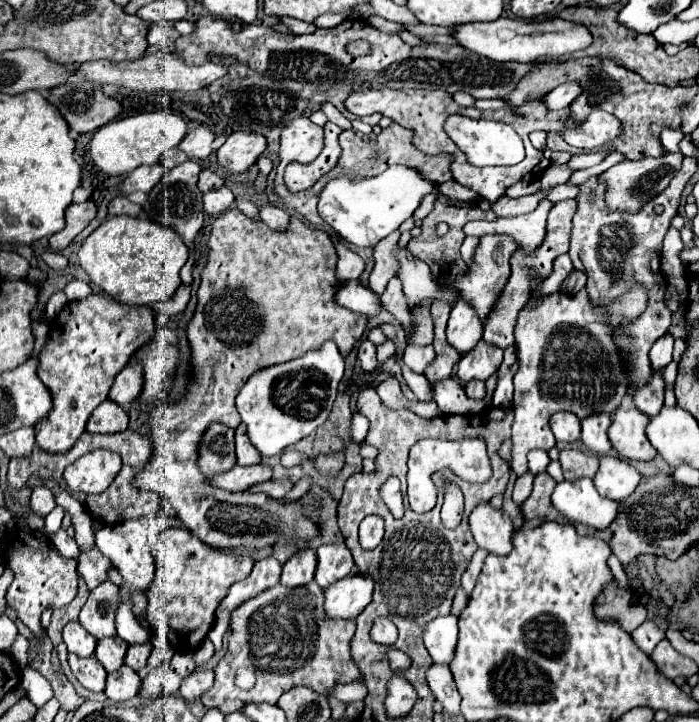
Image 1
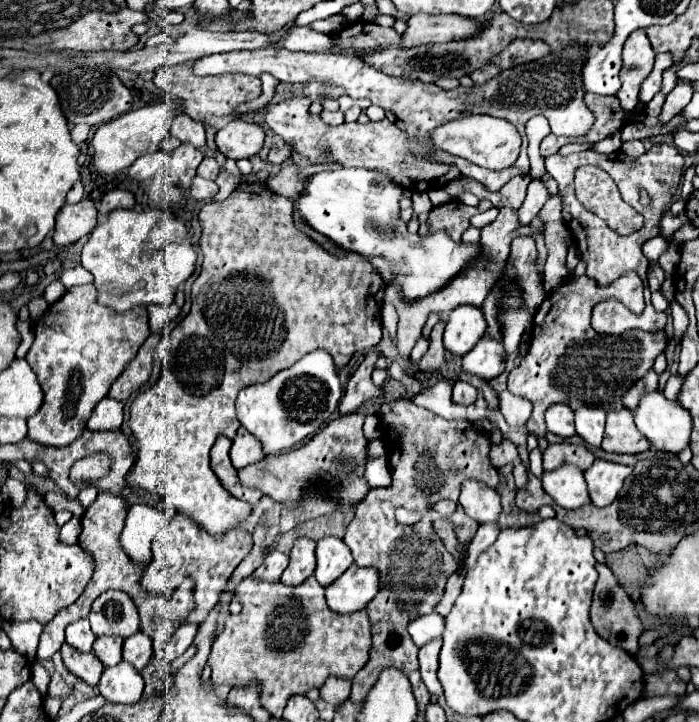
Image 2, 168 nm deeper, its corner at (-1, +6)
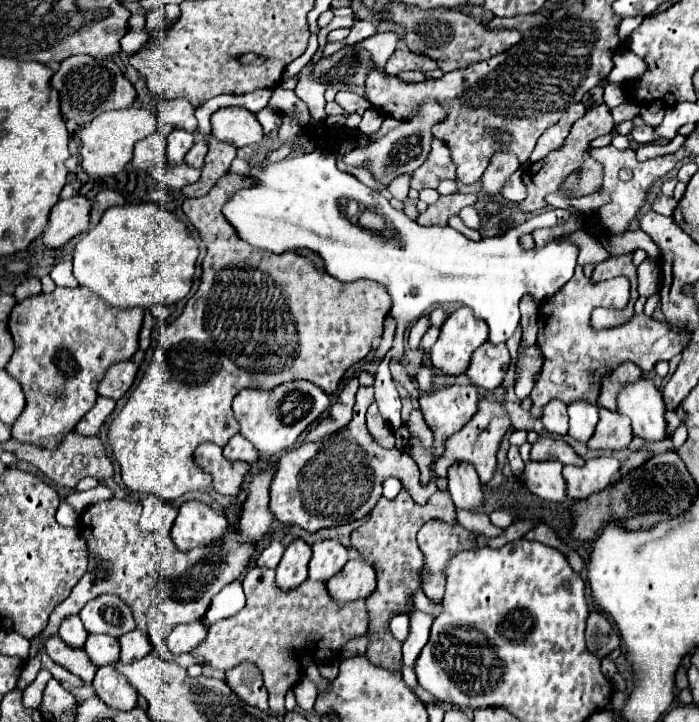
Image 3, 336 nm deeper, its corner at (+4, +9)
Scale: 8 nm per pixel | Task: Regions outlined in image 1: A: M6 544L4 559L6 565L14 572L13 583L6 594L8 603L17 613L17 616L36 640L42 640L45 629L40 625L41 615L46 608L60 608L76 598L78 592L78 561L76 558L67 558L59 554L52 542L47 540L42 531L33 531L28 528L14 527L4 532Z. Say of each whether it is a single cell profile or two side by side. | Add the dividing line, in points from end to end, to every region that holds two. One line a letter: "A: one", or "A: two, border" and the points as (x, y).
A: one

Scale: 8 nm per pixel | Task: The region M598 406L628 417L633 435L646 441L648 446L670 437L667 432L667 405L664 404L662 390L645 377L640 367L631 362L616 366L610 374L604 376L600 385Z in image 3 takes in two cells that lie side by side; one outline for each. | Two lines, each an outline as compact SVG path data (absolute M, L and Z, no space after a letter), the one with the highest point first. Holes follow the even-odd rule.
M631 362L616 366L615 369L610 371L610 374L605 375L602 379L598 406L609 411L618 412L617 398L620 390L623 390L626 382L637 382L644 377L642 369Z
M640 378L637 382L626 382L617 398L618 412L630 420L633 435L646 441L648 446L670 437L667 432L667 405L664 404L662 390L658 389L648 378Z

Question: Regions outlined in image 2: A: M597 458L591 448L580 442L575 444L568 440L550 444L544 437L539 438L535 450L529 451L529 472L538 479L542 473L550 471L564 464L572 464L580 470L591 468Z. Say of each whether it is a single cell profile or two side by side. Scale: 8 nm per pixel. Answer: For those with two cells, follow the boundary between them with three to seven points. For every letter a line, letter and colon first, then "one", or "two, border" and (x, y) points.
A: two, border (549, 445), (542, 453), (542, 467), (545, 470)

